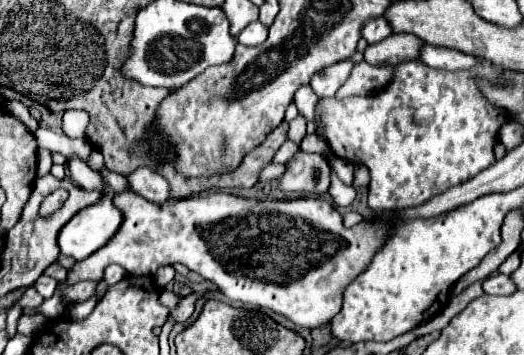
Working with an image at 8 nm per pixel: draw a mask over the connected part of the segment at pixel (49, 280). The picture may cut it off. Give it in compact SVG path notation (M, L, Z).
M41 275L33 287L37 289L37 293L39 293L39 295L43 295L43 297L47 297L47 299L49 299L49 297L53 295L55 287L57 287L57 281L55 281L53 277L49 277L49 275Z

